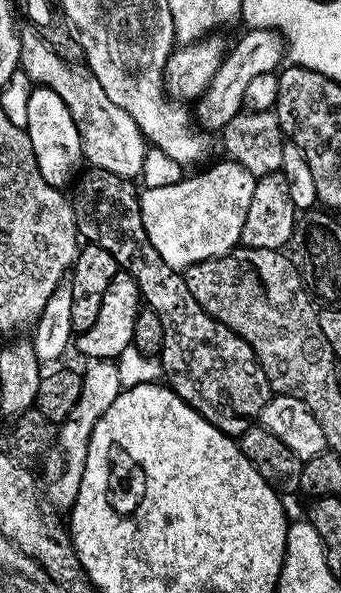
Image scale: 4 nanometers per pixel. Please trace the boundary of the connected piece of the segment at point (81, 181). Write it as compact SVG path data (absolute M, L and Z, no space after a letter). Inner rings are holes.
M91 167L84 170L74 186L74 195L71 195L78 236L86 244L102 247L113 256L120 270L130 274L138 283L142 302L160 319L162 347L159 362L166 384L186 405L196 409L206 421L213 423L213 427L217 427L228 437L237 439L258 418L265 403L271 400L273 394L269 379L265 379L265 371L257 355L253 355L253 347L249 347L249 343L245 343L241 335L210 317L201 303L197 303L197 299L190 294L182 272L169 267L169 263L165 263L157 249L149 243L141 220L139 191L134 185L130 178L114 175L104 169Z

